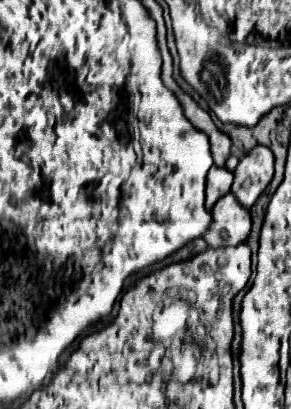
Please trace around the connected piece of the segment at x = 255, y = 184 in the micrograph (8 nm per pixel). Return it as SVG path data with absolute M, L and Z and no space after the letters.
M252 148L234 170L232 194L246 208L258 200L274 176L274 154L266 148Z

